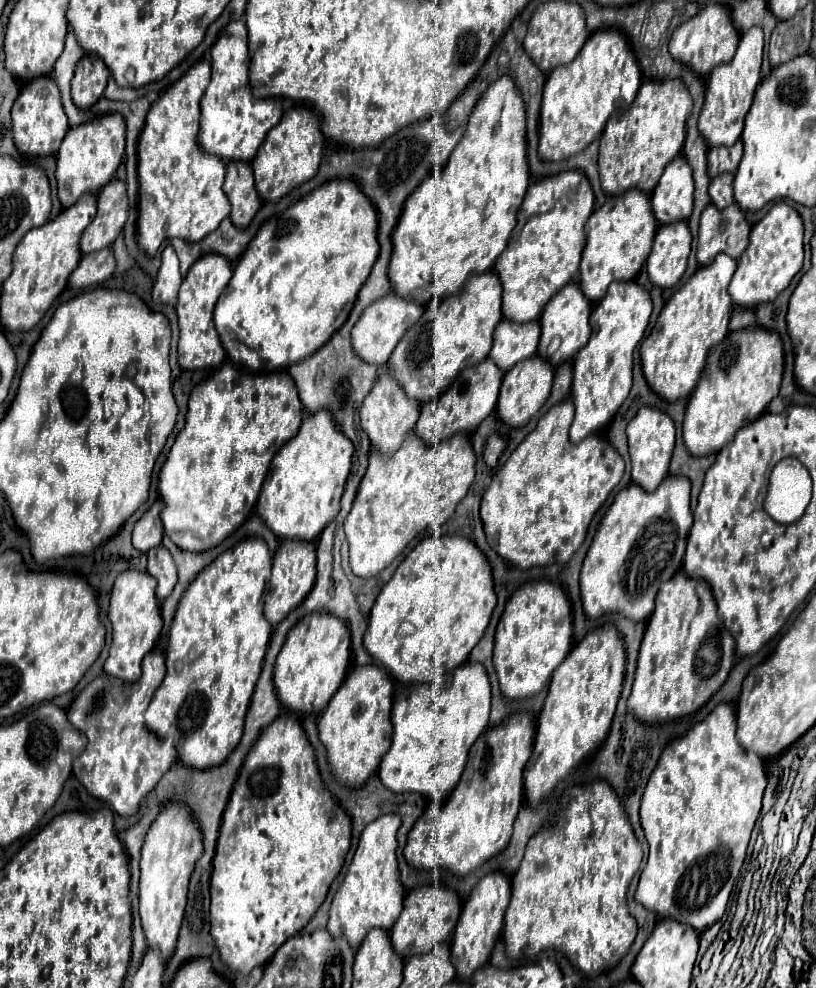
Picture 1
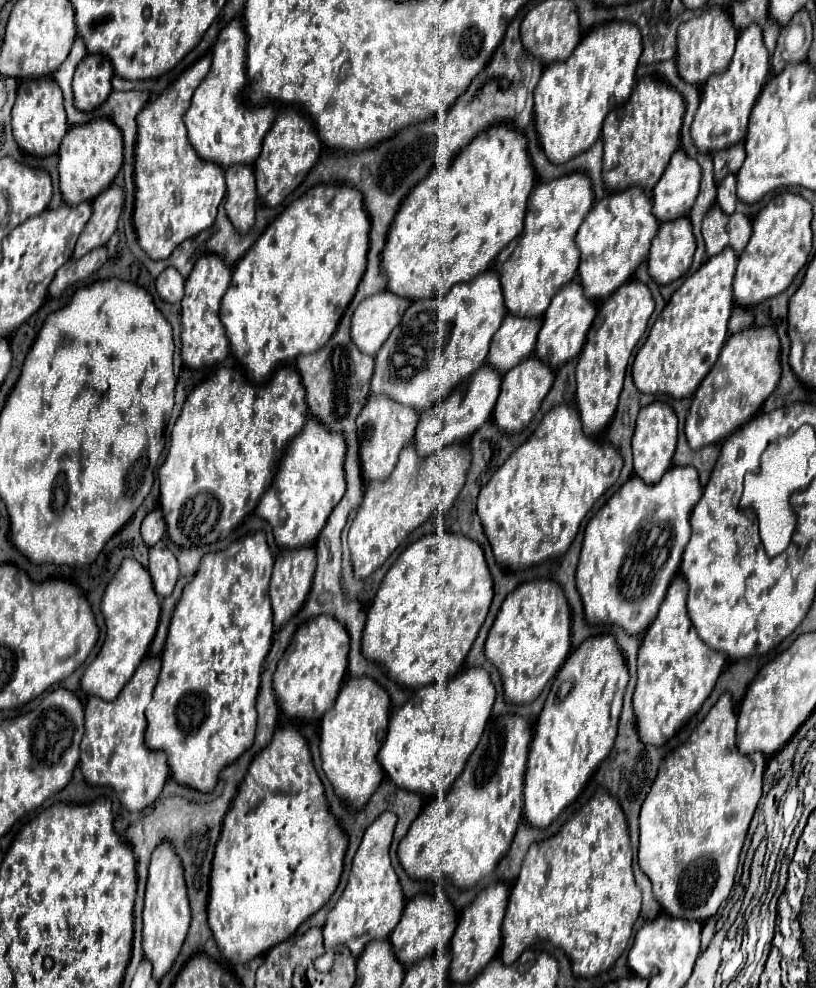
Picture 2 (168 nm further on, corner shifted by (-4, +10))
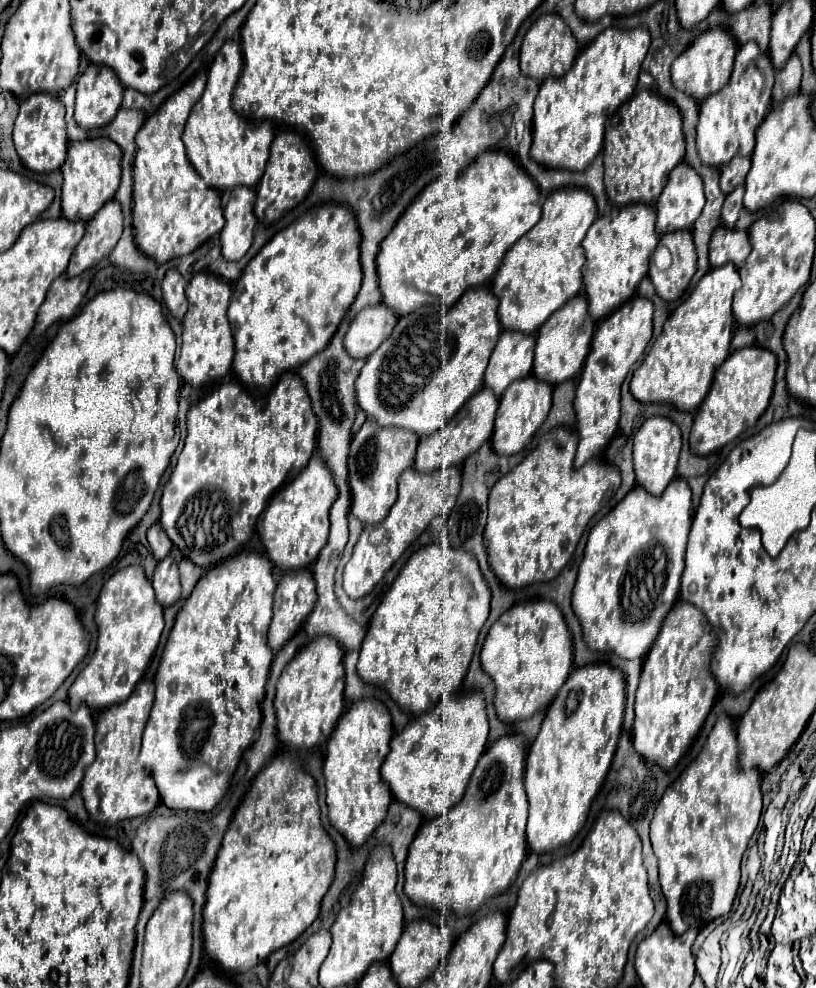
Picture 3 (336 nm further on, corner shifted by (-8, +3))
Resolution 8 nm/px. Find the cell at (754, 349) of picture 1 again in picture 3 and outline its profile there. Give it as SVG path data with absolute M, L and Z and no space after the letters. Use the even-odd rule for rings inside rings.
M746 346L734 350L726 358L726 362L714 372L710 392L704 398L702 406L698 408L690 434L692 452L698 456L706 456L732 442L746 428L752 428L770 402L774 376L776 376L776 356L768 348Z

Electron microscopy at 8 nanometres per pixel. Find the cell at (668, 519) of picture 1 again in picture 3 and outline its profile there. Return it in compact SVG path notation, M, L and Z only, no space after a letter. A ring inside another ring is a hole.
M674 478L662 496L652 496L642 486L632 488L624 500L618 502L618 506L592 528L572 594L572 610L582 624L584 642L590 650L614 650L624 660L634 660L648 654L658 636L662 618L678 600L690 524L692 494L688 480Z

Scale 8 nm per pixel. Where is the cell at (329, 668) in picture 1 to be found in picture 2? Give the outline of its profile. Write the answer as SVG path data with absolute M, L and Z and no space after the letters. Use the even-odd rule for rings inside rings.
M318 615L308 619L294 633L288 649L278 661L274 673L274 695L288 719L300 721L320 721L324 711L332 707L336 691L340 691L346 667L348 667L350 637L346 629L328 615Z

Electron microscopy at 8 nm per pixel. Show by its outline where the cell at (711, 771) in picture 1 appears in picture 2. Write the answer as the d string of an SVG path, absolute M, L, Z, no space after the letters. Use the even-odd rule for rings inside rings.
M728 693L708 711L692 737L660 765L652 791L640 811L640 867L654 885L654 897L670 917L710 919L728 899L754 809L762 797L764 755L742 755L736 749L736 711Z

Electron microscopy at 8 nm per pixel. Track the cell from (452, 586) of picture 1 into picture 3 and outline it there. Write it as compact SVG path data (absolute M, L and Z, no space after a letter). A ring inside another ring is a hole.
M442 544L420 548L408 558L370 620L358 660L360 678L364 678L364 682L368 684L384 686L404 712L414 716L422 714L444 694L452 694L462 686L478 634L490 614L490 598L490 588L472 552L456 550Z

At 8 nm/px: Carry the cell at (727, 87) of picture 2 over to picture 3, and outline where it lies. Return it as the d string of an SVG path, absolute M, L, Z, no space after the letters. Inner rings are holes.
M746 42L736 54L736 64L728 86L718 90L700 102L700 122L698 122L698 154L708 166L722 166L734 156L750 156L754 148L754 132L764 120L772 104L774 86L774 66L766 54L760 52L756 42Z

